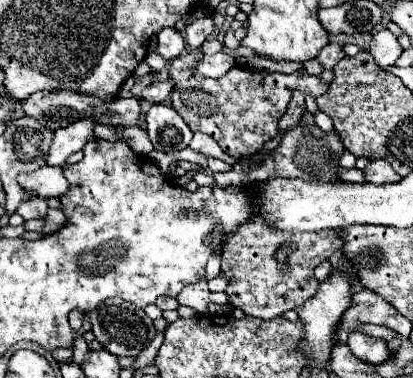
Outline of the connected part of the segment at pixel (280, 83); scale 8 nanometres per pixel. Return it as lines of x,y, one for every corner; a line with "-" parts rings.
188,52
170,62
170,78
174,80
174,90
170,94
170,106
186,120
192,132
204,132
212,136
224,152
236,158
256,154
264,142
278,134
278,120
286,112
292,92
300,90
314,98
328,92
328,84
320,76
312,76
306,70
292,74
272,74
254,72
250,68
230,68
220,78
206,78
196,72
196,64
202,54

